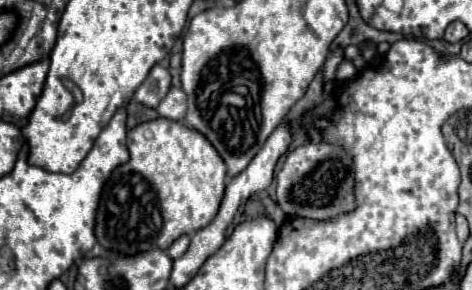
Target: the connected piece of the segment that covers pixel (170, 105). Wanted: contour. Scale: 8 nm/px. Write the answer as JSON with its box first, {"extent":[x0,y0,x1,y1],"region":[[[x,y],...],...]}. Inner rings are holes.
{"extent":[158,87,186,121],"region":[[[172,87],[168,95],[158,105],[160,117],[182,121],[186,117],[186,93],[182,93],[180,87]]]}

